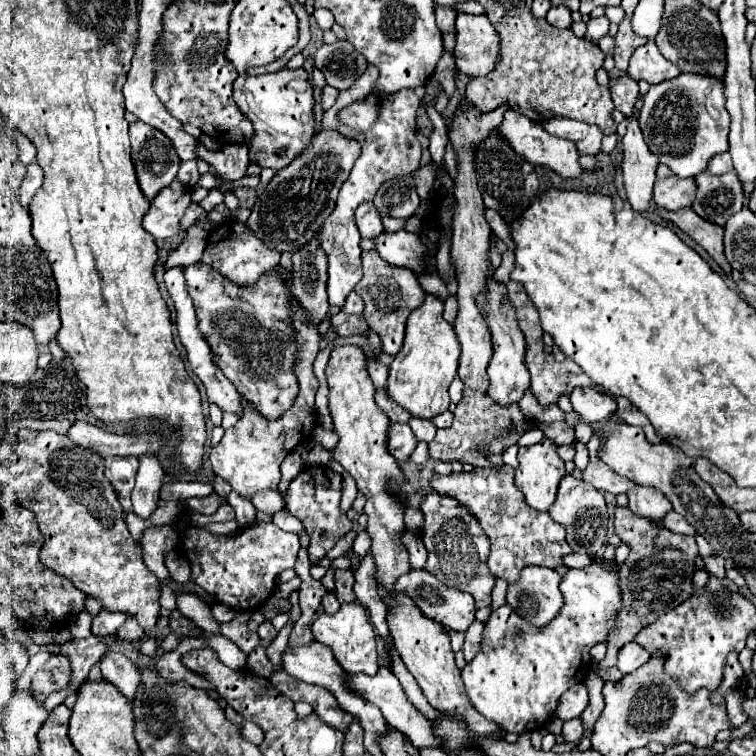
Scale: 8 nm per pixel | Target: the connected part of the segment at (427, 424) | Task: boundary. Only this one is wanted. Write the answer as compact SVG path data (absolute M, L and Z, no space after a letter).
M411 418L407 422L411 426L411 430L417 434L417 440L423 440L423 442L431 442L431 438L435 438L435 432L437 428L431 424L431 420L419 420L419 418Z

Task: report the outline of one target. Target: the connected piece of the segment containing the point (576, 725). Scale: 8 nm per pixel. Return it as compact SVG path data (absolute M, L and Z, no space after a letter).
M575 718L571 722L565 722L563 724L563 732L561 732L563 740L565 742L577 742L581 736L583 736L583 726L581 726L581 720Z

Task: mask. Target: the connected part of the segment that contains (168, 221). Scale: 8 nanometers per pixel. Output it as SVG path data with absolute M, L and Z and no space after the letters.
M175 178L171 186L163 188L151 202L151 208L143 218L143 228L157 240L177 236L179 220L189 204L191 204L189 188Z

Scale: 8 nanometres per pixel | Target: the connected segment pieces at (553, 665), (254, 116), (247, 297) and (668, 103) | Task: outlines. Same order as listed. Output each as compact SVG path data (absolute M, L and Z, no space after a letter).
M593 562L587 568L569 568L569 572L561 576L561 592L565 596L563 610L551 620L549 626L543 626L543 628L531 626L521 616L517 616L513 608L507 604L495 610L485 624L481 652L477 654L477 658L473 658L471 664L467 664L461 670L471 704L487 720L495 722L505 732L527 734L537 728L543 728L545 722L553 718L561 694L567 692L577 682L583 682L583 678L587 676L587 670L591 664L589 650L595 644L605 642L611 626L615 626L615 618L621 610L621 590L619 590L617 574L619 572L615 564L605 566L605 564Z
M283 68L273 74L247 76L241 74L233 84L233 100L245 118L251 120L255 138L249 146L249 162L259 164L261 168L281 170L291 164L291 160L301 154L315 134L315 116L313 116L313 86L309 74L303 68L289 70Z
M203 262L189 264L183 272L189 296L193 298L197 326L211 346L215 366L221 368L247 402L251 388L251 404L263 414L263 418L275 420L277 394L293 394L293 386L299 386L293 372L297 344L285 270L281 270L281 266L271 268L251 286L239 286Z
M681 72L677 78L653 84L643 98L639 124L647 146L679 178L695 178L709 160L729 148L729 112L725 110L723 84L717 78Z

